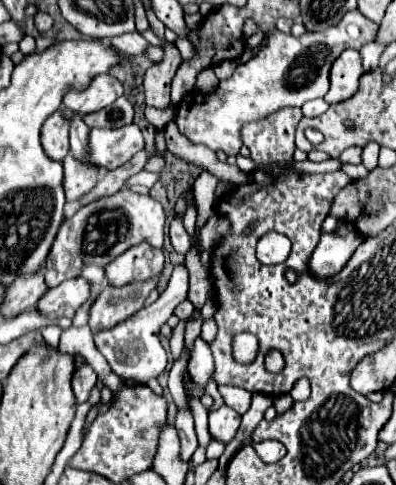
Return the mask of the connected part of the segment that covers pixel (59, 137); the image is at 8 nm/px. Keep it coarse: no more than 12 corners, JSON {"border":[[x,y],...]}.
{"border":[[61,111],[43,123],[41,145],[55,161],[69,153],[69,123]]}

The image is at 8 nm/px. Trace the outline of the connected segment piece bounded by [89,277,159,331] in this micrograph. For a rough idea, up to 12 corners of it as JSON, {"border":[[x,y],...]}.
{"border":[[159,277],[107,285],[89,309],[91,331],[135,315]]}

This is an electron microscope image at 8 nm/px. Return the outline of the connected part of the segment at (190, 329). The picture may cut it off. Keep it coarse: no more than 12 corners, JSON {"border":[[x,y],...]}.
{"border":[[201,319],[185,325],[185,349],[189,355],[201,333]]}

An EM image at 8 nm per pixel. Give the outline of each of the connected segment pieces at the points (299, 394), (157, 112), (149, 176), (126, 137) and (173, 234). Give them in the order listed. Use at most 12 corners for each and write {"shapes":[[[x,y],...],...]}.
{"shapes":[[[299,379],[291,389],[295,401],[305,401],[311,393],[309,381]],[[175,105],[167,109],[145,109],[155,127],[175,119]],[[141,171],[130,177],[127,187],[141,185],[151,189],[159,173]],[[135,123],[91,131],[91,161],[117,169],[143,147]],[[179,219],[169,225],[169,239],[177,253],[187,253],[191,243]]]}

